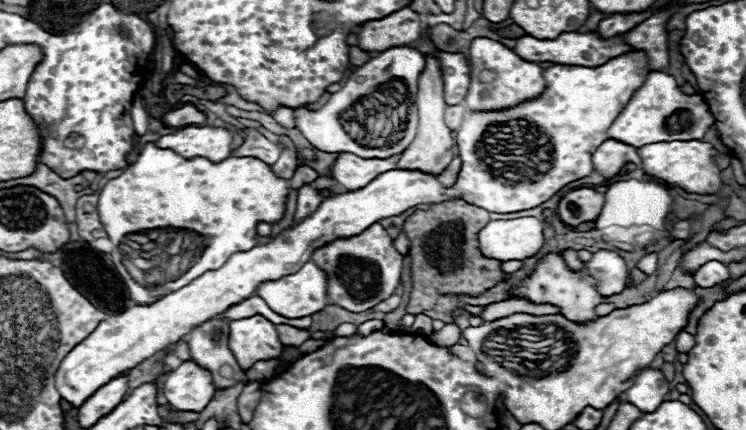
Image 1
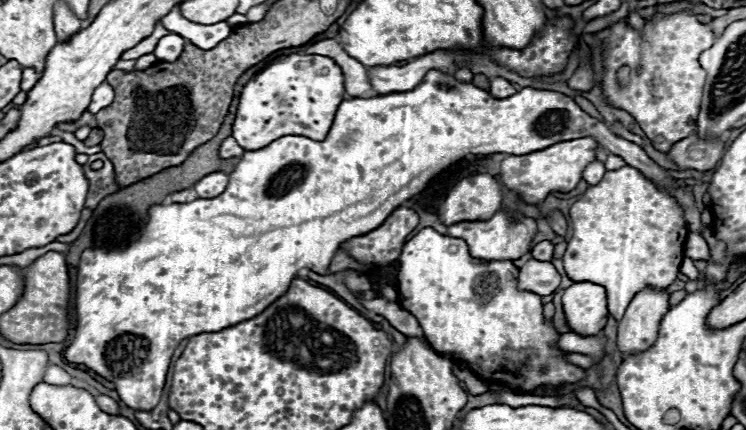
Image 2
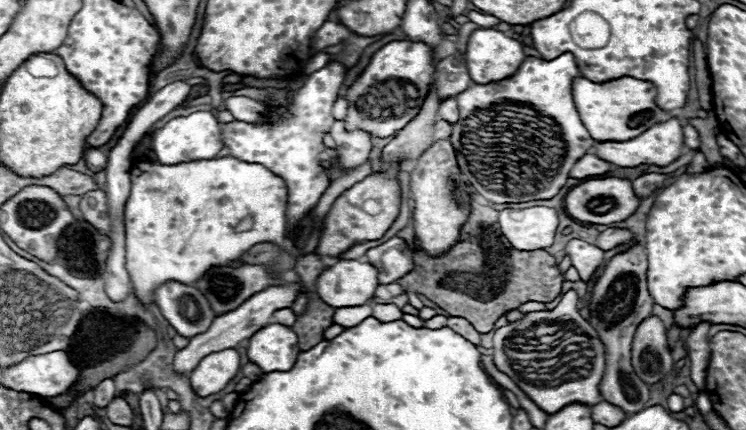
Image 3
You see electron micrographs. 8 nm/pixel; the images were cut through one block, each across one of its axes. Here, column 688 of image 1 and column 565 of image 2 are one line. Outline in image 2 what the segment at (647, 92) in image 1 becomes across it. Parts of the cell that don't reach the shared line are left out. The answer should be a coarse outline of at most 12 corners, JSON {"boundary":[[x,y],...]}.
{"boundary":[[434,68],[84,250],[64,358],[150,410],[182,340],[326,276],[466,154],[638,144]]}

